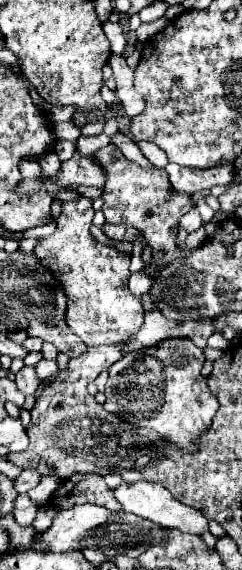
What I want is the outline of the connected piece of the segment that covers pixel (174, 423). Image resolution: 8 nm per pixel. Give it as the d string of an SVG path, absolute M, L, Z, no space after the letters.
M166 339L160 341L158 345L152 345L150 349L130 353L120 361L116 361L114 365L110 365L108 369L110 379L104 391L106 401L102 403L102 407L118 415L124 423L130 423L132 427L146 427L156 431L172 449L196 453L202 435L208 433L212 417L218 411L218 401L206 387L206 379L200 373L202 365L204 365L204 351L196 347L190 339Z

